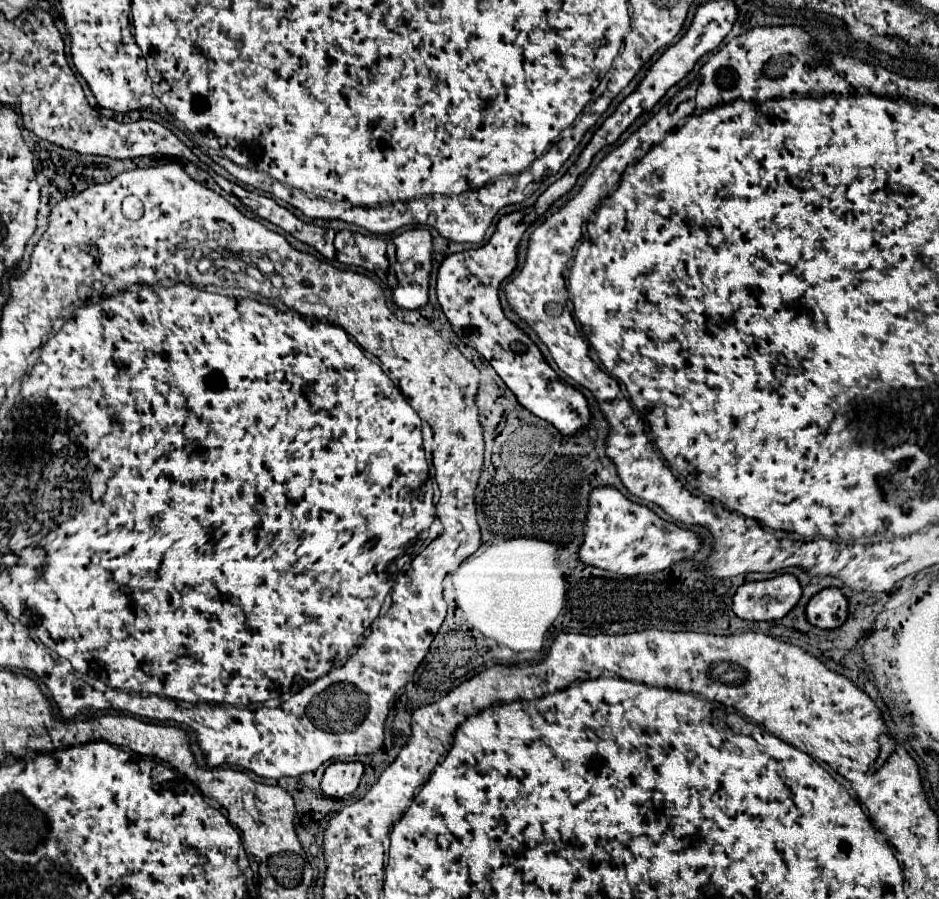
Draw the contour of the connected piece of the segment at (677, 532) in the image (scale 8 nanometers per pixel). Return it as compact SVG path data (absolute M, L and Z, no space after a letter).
M599 487L589 495L585 541L579 551L579 559L585 565L595 565L621 575L659 573L683 559L691 559L699 547L701 537L695 531L681 529L675 523L661 519L649 507L629 501L613 487Z

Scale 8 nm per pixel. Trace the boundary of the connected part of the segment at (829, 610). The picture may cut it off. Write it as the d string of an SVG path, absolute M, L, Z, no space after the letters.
M839 587L819 591L807 605L807 619L821 629L837 629L847 621L849 599Z

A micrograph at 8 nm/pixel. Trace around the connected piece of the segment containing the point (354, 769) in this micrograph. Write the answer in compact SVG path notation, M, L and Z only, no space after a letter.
M331 763L321 781L321 789L327 797L345 797L353 793L359 785L359 779L363 775L361 763Z

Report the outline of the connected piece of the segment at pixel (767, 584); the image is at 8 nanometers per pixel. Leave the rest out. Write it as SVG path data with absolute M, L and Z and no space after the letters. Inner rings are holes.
M783 573L767 581L751 581L737 589L733 611L749 621L773 621L785 617L801 599L803 589L795 575Z

